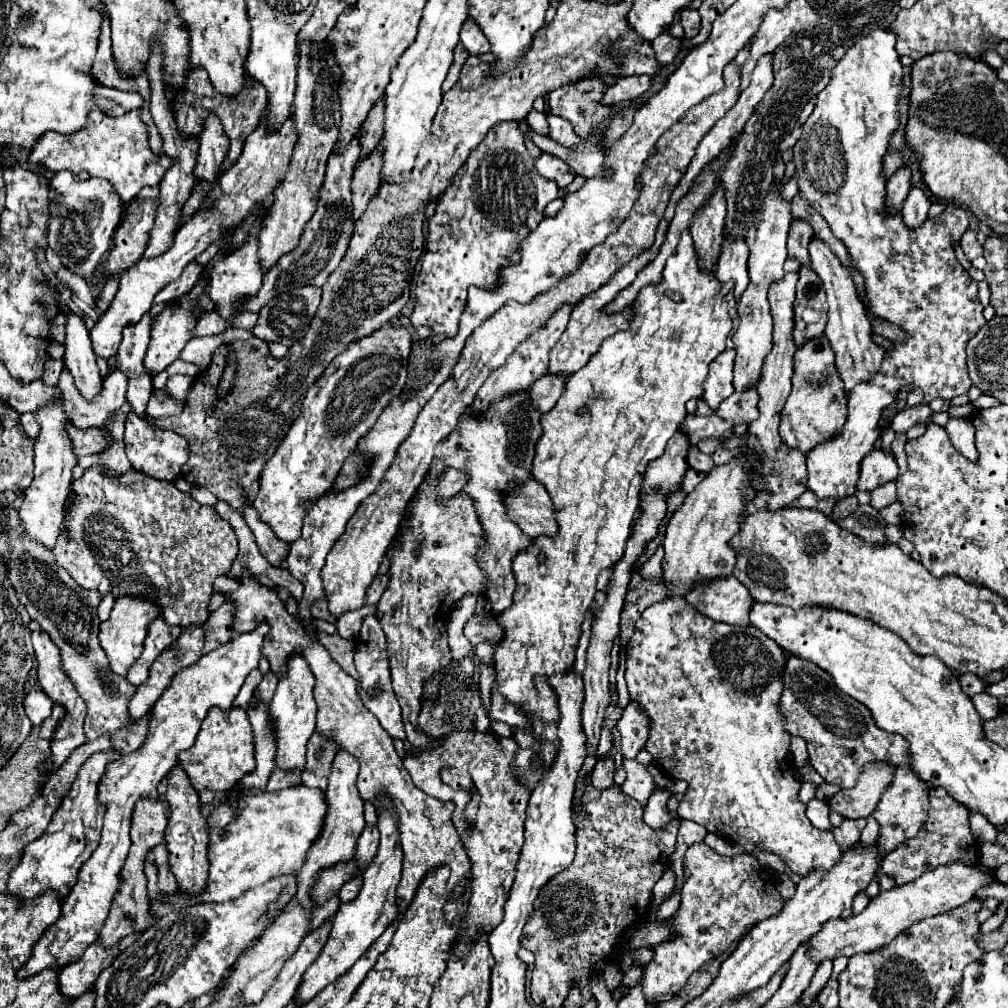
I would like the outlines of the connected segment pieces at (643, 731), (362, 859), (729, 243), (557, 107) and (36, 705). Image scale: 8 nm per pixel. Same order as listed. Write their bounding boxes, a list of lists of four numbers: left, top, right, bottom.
[[617,701,649,759],[355,825,379,869],[715,235,749,299],[549,75,611,139],[25,689,53,725]]

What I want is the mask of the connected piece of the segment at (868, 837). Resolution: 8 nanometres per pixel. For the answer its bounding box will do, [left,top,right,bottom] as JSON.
[859,817,879,849]

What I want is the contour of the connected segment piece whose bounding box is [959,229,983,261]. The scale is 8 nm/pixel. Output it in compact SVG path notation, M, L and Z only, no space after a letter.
M967 229L963 233L963 237L961 237L959 243L961 243L961 249L963 249L963 253L967 255L969 261L973 261L975 257L979 257L983 253L983 247L977 243L977 237L975 237L975 233L971 229Z

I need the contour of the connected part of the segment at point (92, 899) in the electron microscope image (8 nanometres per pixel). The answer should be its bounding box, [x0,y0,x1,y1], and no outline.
[19,623,269,977]

